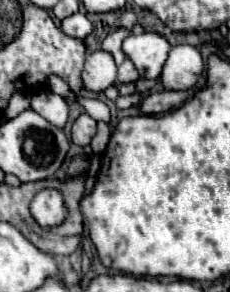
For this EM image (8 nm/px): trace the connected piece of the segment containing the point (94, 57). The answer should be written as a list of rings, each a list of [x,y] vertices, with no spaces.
[[[95,51],[87,57],[85,69],[81,73],[83,87],[91,93],[101,93],[109,85],[117,81],[117,65],[113,63],[113,57],[105,51]]]

